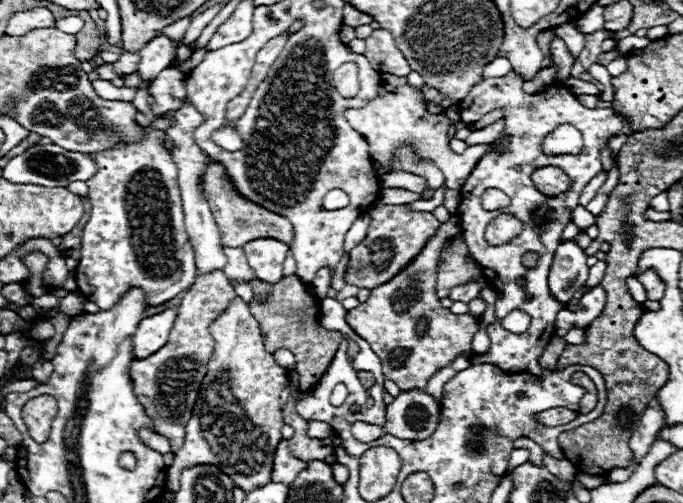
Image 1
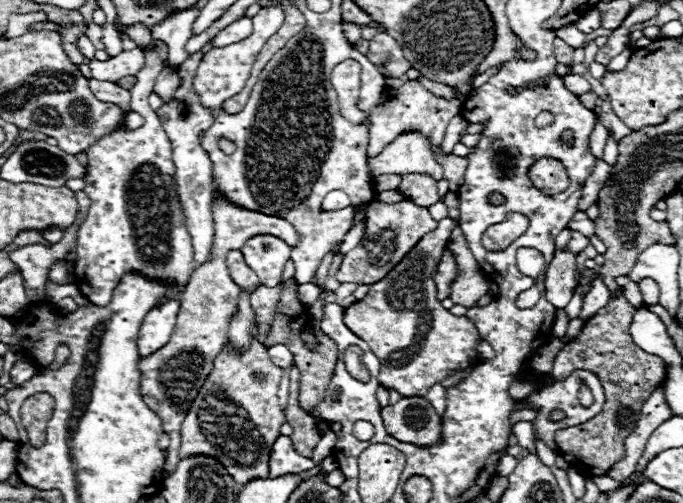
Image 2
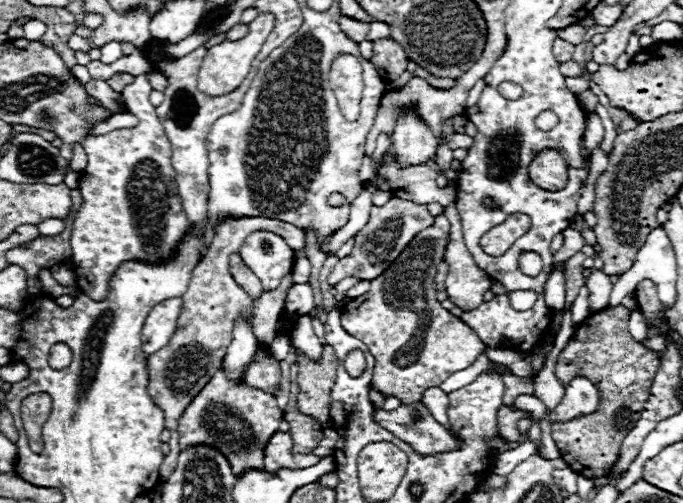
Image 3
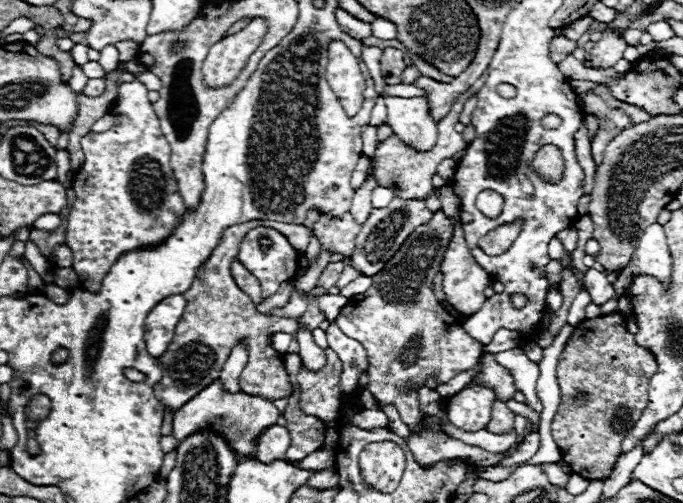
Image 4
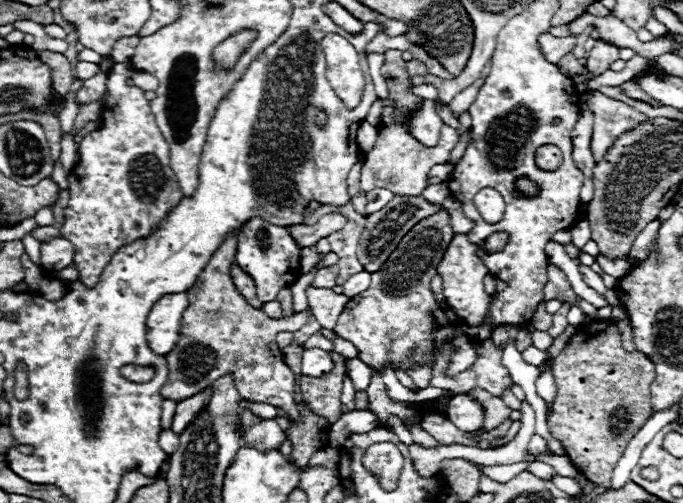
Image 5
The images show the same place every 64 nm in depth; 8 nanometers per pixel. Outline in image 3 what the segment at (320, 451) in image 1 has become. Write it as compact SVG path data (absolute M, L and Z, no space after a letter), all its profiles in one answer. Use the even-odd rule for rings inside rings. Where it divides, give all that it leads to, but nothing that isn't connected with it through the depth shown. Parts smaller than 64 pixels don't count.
M292 380L290 400L288 400L288 406L284 408L284 420L290 424L290 436L294 442L292 450L296 454L310 454L324 438L324 432L322 432L322 426L312 416L306 416L298 410L296 396L298 396L298 384L296 380Z

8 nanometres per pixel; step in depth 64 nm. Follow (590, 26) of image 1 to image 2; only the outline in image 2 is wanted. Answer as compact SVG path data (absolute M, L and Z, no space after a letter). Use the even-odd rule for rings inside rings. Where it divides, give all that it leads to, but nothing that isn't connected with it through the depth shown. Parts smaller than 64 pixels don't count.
M592 8L592 12L588 12L588 16L576 20L574 26L576 26L578 30L582 30L584 34L590 34L590 32L594 32L596 28L600 28L600 12L598 12L598 8Z

